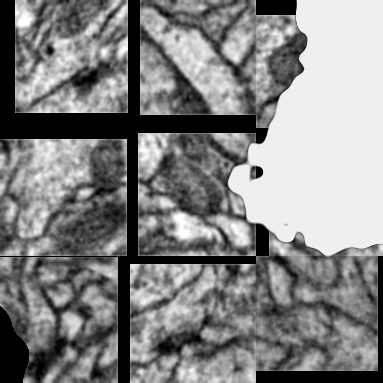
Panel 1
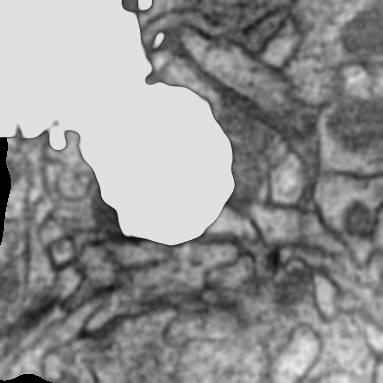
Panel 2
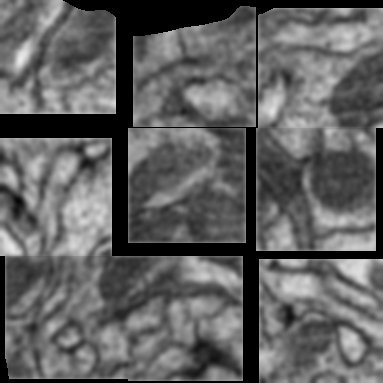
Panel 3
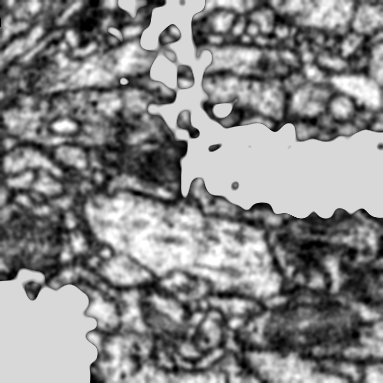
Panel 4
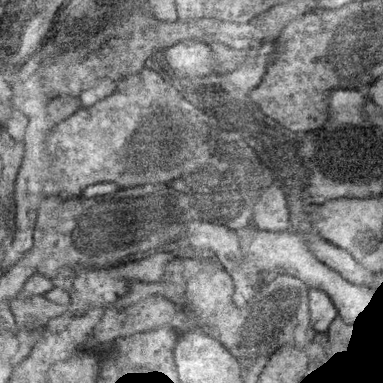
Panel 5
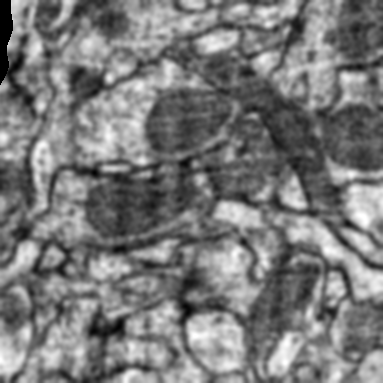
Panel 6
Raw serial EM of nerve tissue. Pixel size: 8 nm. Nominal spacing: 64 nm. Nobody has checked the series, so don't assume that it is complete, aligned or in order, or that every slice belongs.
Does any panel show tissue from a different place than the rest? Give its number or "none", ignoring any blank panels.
4

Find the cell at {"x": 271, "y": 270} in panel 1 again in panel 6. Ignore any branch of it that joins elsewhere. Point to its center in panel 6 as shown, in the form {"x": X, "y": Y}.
{"x": 336, "y": 291}

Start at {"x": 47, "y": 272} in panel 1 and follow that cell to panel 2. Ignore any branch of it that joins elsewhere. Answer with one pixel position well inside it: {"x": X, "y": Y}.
{"x": 51, "y": 231}

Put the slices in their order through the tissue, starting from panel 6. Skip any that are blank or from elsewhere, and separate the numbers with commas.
6, 5, 3, 2, 1

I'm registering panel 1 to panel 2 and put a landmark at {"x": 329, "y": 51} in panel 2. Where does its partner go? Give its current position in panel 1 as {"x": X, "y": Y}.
{"x": 256, "y": 84}

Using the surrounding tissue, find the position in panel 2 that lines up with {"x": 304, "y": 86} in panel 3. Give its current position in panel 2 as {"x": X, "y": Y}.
{"x": 314, "y": 30}

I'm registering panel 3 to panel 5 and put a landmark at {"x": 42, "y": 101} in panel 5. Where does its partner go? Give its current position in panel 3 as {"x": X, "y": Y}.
{"x": 46, "y": 156}

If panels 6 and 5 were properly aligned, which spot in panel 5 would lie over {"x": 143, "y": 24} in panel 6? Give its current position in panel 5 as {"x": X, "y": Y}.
{"x": 124, "y": 37}

